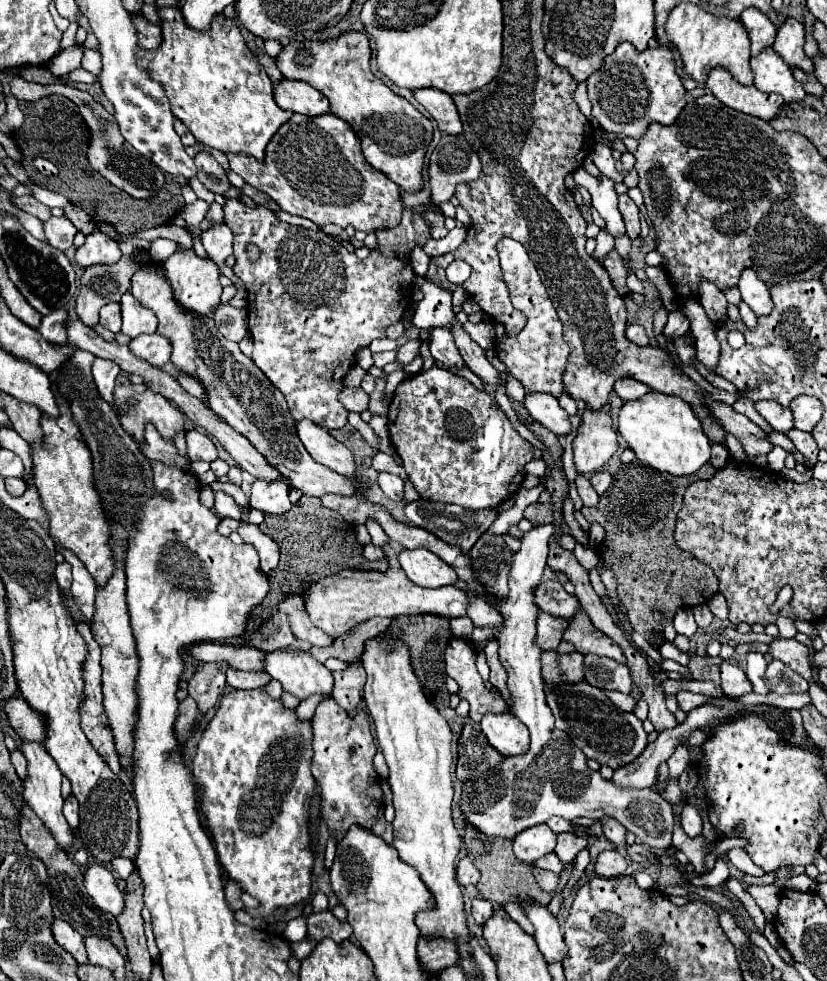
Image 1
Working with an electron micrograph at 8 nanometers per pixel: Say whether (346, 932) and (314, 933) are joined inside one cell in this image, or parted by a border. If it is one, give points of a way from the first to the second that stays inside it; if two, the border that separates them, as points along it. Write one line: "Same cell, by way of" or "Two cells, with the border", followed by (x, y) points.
Same cell, by way of (331, 927)

